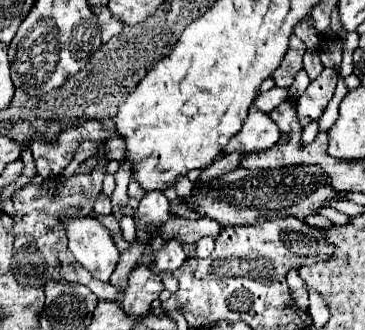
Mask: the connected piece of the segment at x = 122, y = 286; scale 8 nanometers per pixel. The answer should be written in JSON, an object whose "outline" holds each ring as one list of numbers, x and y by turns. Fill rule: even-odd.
{"outline":[[131,243,131,247,121,253,119,263,117,263,115,271,113,271,113,279,111,279,111,285,117,291,125,291,127,289,127,277,133,271,133,267,137,265,137,261,141,259,143,251,145,251,145,247,141,247,141,243]]}

